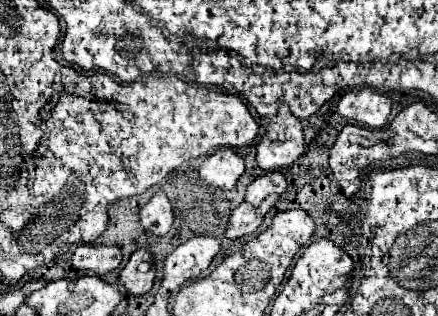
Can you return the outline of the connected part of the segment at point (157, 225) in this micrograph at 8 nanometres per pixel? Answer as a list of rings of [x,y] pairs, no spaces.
[[[154,194],[150,202],[140,210],[140,224],[154,236],[164,236],[172,226],[172,206],[166,194]]]

